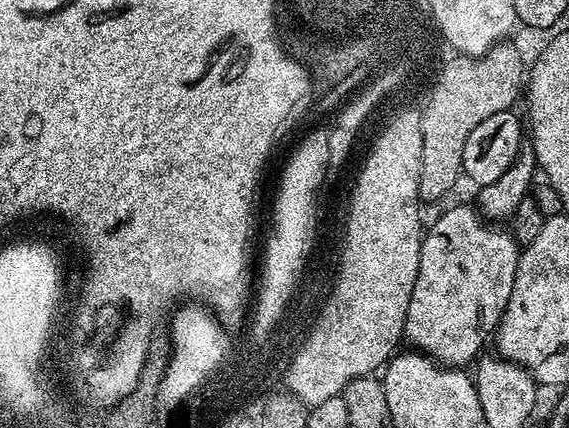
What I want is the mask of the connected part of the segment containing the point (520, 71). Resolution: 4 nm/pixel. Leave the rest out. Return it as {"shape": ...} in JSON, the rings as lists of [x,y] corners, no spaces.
{"shape":[[[511,42],[497,44],[482,57],[475,58],[471,56],[455,55],[454,59],[448,61],[442,68],[436,81],[433,81],[431,87],[434,90],[434,96],[430,100],[430,114],[426,112],[426,122],[424,129],[424,142],[422,156],[422,174],[419,197],[423,200],[436,200],[448,193],[459,180],[462,174],[462,160],[464,148],[462,142],[468,140],[468,135],[486,118],[493,114],[509,111],[514,102],[524,88],[524,79],[526,76],[526,64],[522,62],[522,56],[519,50]]]}

